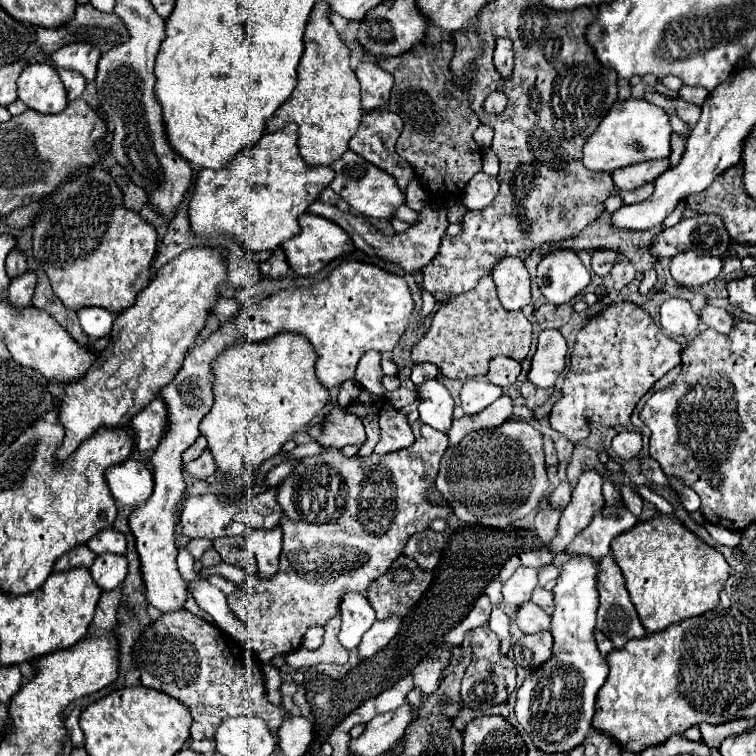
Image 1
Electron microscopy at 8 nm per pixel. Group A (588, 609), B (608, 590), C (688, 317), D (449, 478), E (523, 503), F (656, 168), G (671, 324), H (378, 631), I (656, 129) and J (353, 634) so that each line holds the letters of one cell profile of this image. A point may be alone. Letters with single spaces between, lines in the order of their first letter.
A
B
C G
D E
F
H
I
J

